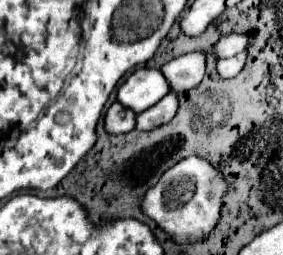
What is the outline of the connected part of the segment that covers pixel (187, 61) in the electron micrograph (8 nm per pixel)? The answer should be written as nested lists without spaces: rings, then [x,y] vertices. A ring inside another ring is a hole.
[[[202,51],[176,57],[162,67],[162,73],[168,79],[174,93],[184,93],[194,89],[202,81],[204,71],[206,71],[206,53]]]

